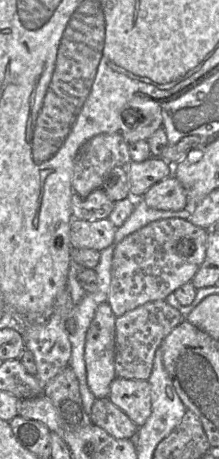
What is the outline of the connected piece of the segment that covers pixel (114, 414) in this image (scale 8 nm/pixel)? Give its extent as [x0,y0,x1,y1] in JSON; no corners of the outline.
[90,398,138,439]

